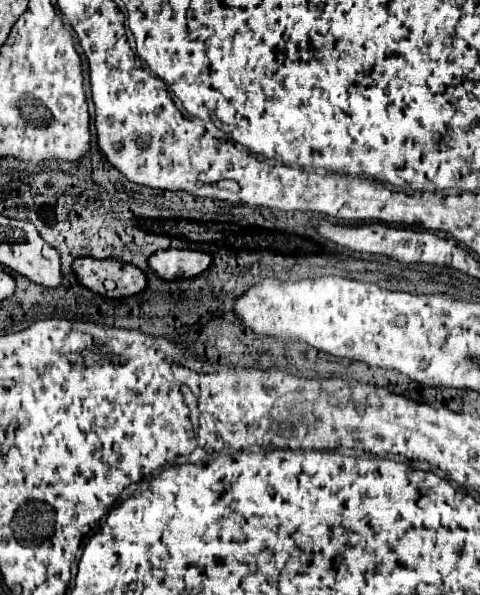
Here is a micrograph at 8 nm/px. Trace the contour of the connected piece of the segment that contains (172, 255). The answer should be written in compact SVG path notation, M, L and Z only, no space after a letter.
M160 250L150 258L150 266L154 272L166 280L176 278L192 278L204 272L212 262L212 256L208 252L198 250Z

